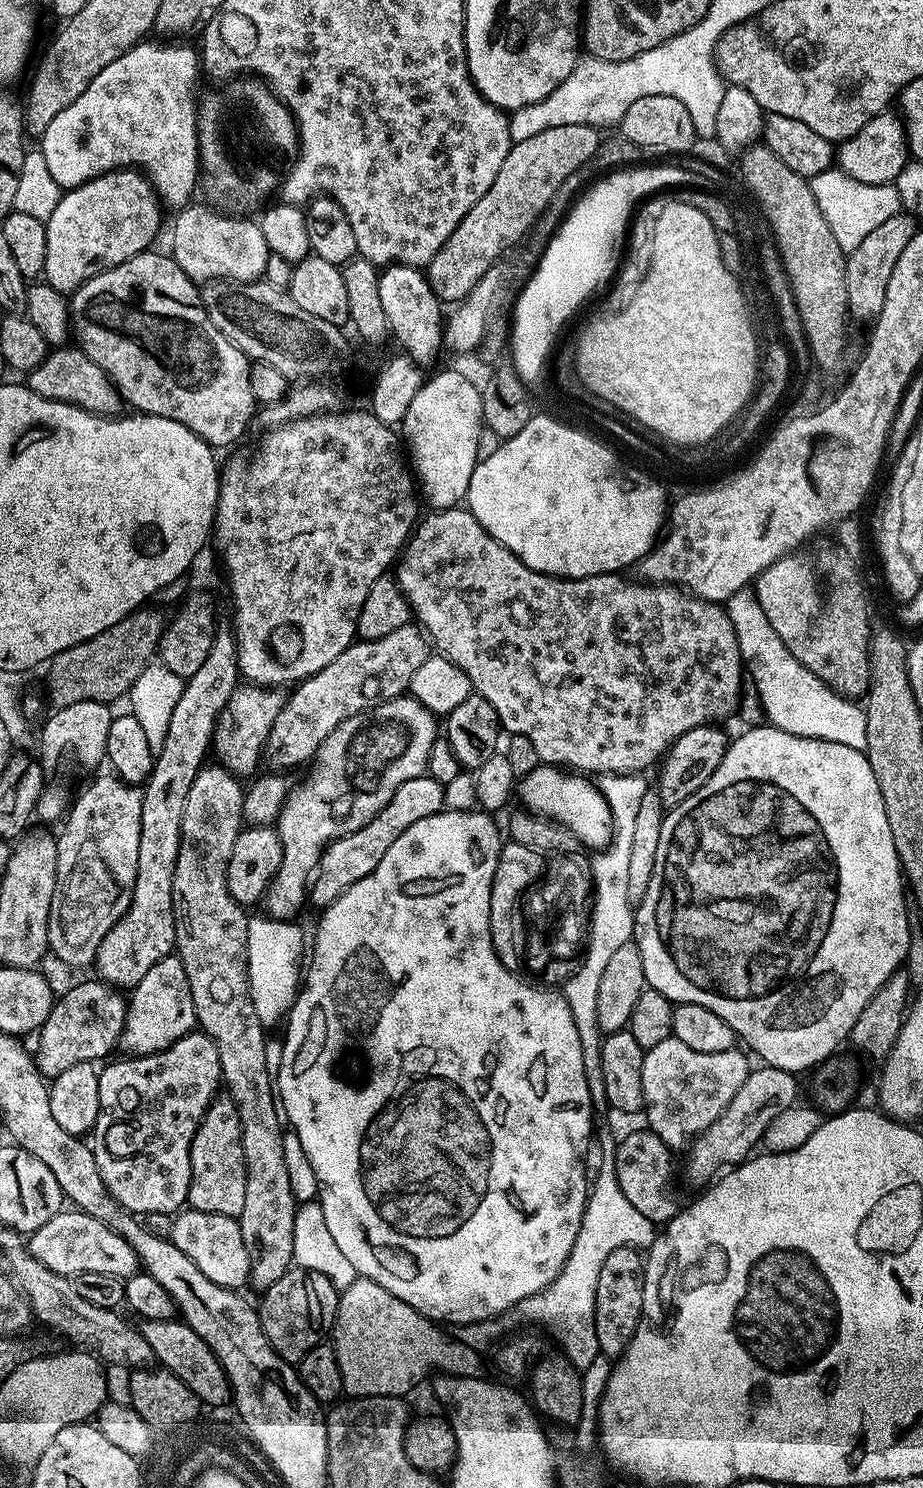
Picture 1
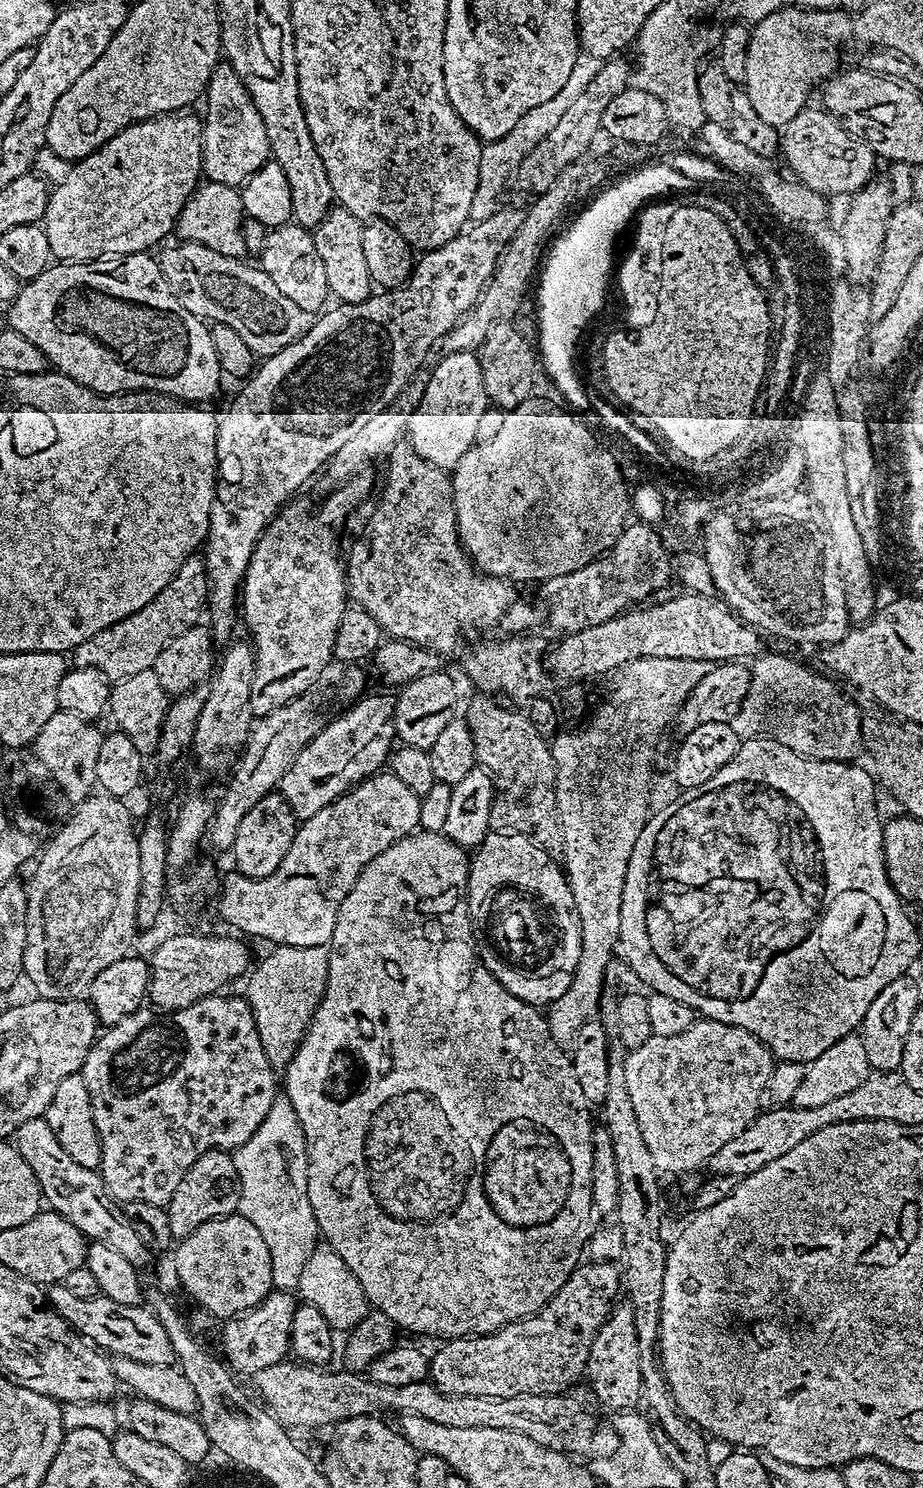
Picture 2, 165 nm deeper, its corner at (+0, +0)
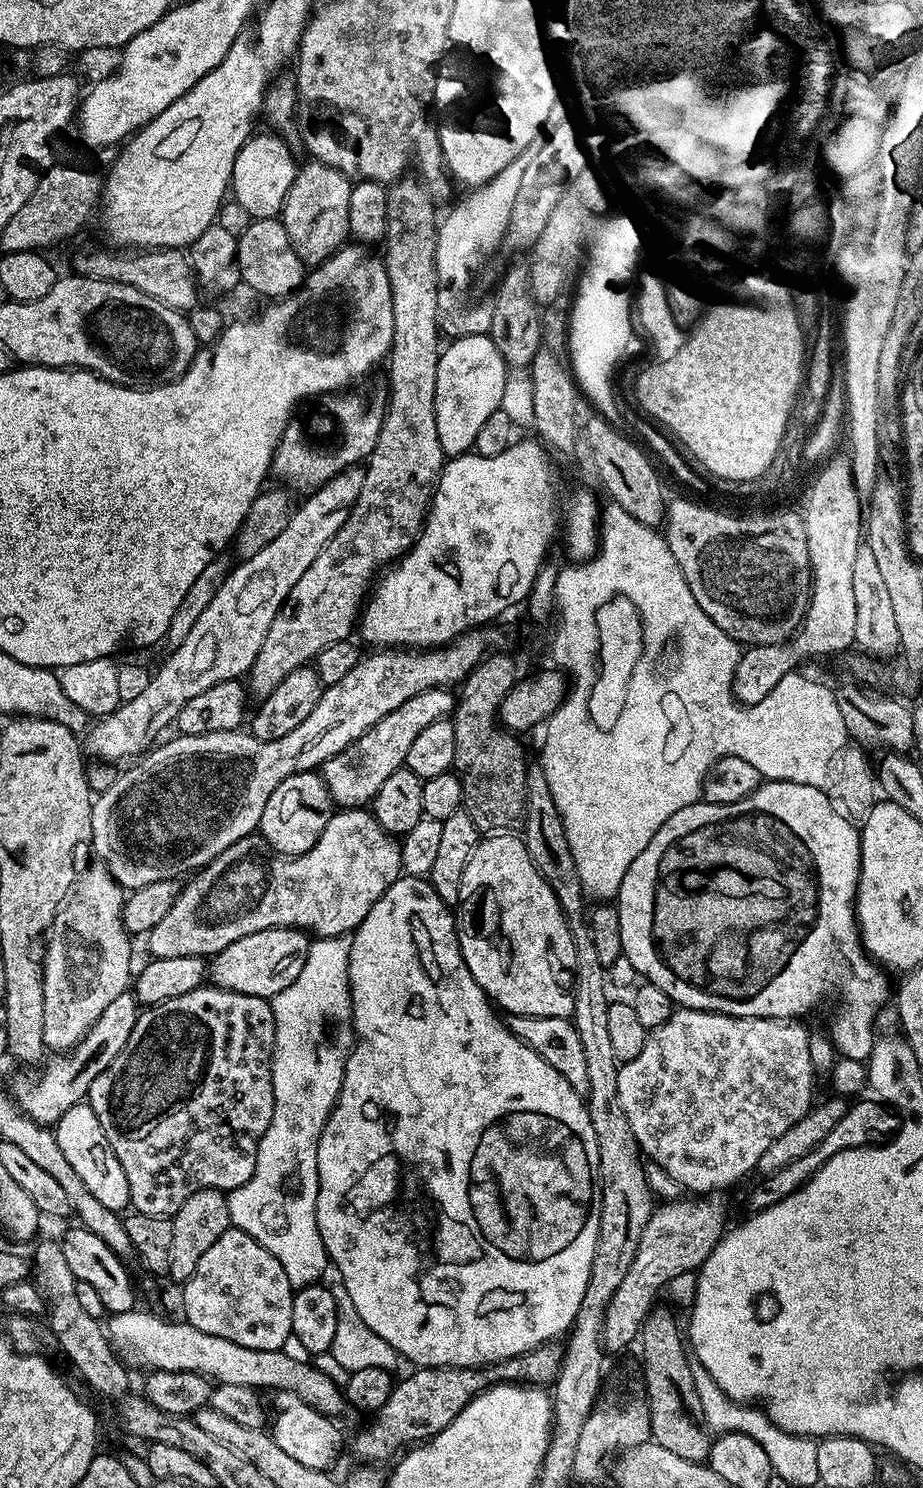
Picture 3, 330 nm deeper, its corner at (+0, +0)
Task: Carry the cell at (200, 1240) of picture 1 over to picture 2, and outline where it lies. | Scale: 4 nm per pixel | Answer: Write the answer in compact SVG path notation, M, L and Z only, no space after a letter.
M233 1214L207 1220L177 1244L174 1275L212 1316L236 1318L247 1314L273 1291L270 1250L262 1234L258 1234L258 1226L244 1216Z

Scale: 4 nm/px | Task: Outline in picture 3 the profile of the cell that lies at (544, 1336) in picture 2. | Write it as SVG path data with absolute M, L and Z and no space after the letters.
M549 1342L521 1356L483 1368L416 1368L405 1380L395 1381L386 1402L371 1417L372 1425L362 1429L353 1440L351 1438L350 1448L352 1444L352 1452L360 1462L391 1461L401 1451L400 1444L412 1446L417 1442L431 1440L446 1430L446 1426L450 1426L450 1422L462 1414L464 1407L478 1393L491 1388L493 1384L511 1382L529 1386L551 1385L560 1373L563 1358L563 1347L559 1343Z

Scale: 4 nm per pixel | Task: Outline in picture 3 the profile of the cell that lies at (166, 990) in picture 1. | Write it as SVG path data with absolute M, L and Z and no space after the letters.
M299 928L258 930L254 934L246 934L246 938L238 938L238 942L230 942L230 946L217 952L211 957L206 972L217 988L271 998L286 990L286 986L302 974L309 943L309 933Z

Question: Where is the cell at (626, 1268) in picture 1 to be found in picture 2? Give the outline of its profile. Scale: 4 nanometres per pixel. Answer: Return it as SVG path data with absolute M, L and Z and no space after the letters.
M631 1303L622 1304L613 1307L612 1315L593 1338L592 1354L586 1369L587 1379L592 1379L593 1394L611 1410L635 1409L640 1400L640 1392L645 1391L634 1310Z

